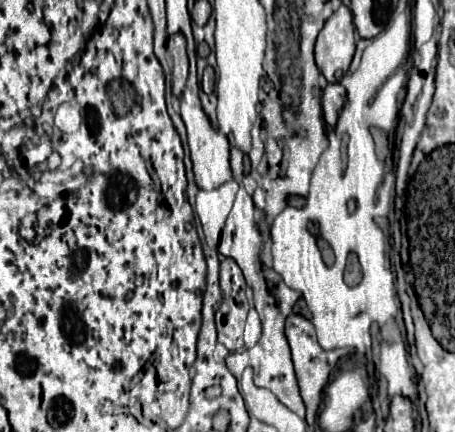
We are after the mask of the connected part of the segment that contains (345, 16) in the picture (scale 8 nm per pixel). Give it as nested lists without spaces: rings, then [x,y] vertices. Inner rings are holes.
[[[341,4],[339,10],[335,10],[331,18],[325,22],[315,44],[317,66],[329,82],[337,80],[337,72],[349,70],[356,49],[356,40],[357,32],[351,8]]]

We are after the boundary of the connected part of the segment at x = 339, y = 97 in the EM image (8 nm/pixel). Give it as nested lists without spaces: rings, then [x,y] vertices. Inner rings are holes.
[[[341,82],[335,84],[327,84],[323,90],[323,118],[325,124],[329,126],[329,130],[337,124],[337,116],[345,104],[345,88],[341,86]]]

